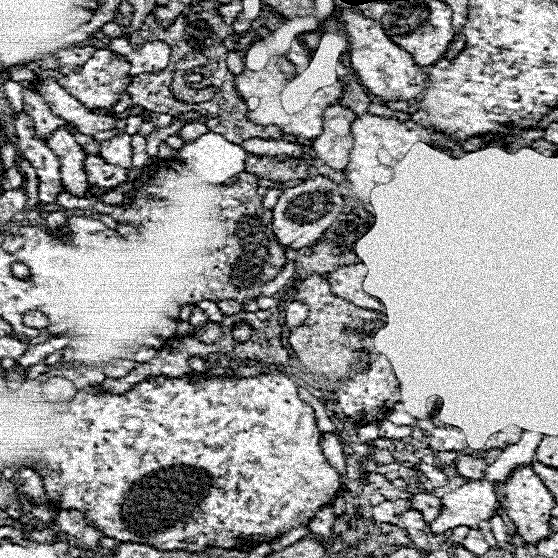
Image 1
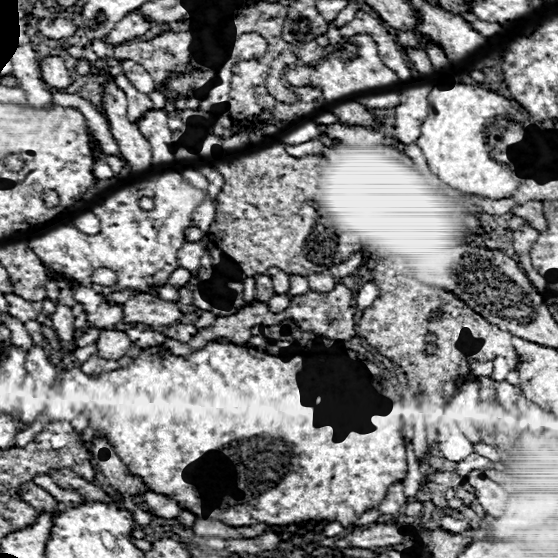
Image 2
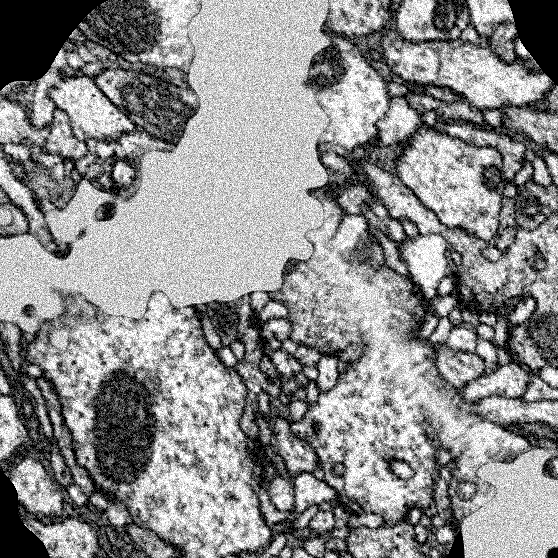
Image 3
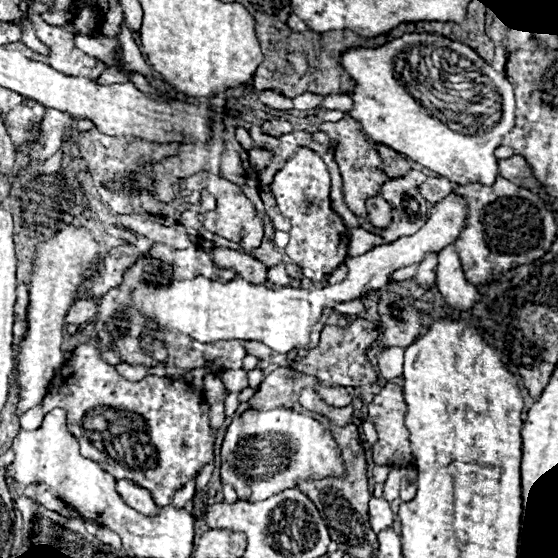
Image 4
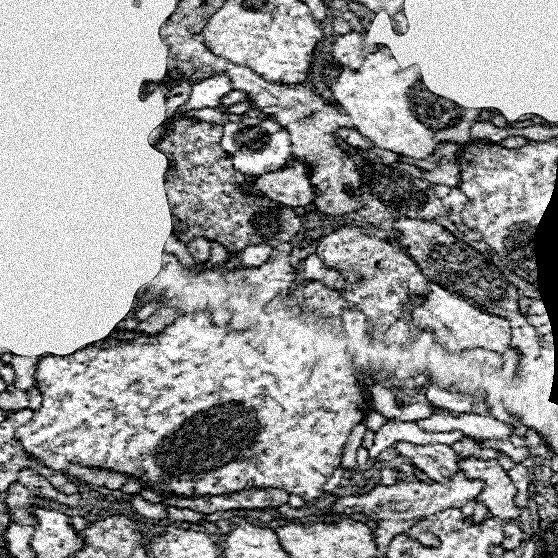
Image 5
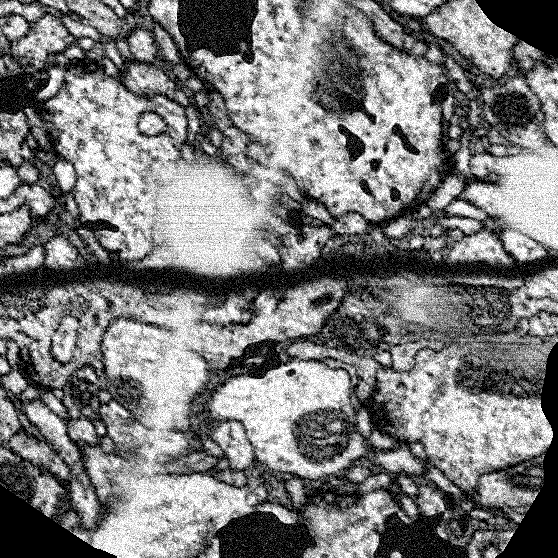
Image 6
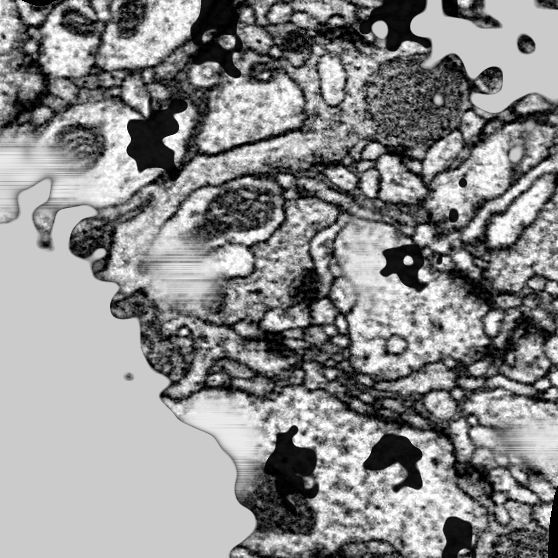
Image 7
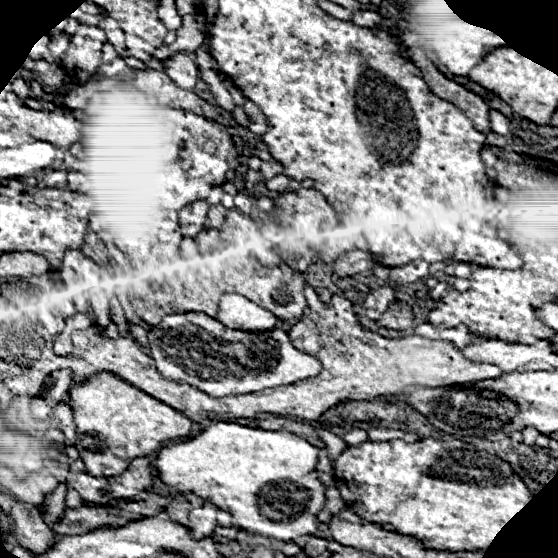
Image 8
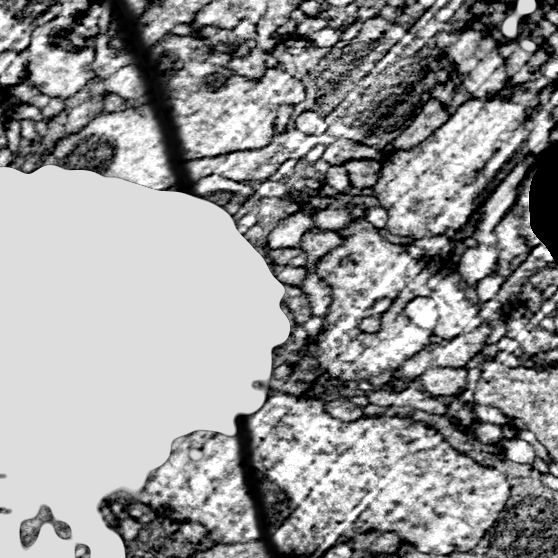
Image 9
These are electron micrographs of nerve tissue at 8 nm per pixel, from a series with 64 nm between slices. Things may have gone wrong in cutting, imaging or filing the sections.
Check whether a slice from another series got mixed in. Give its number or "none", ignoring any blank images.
4

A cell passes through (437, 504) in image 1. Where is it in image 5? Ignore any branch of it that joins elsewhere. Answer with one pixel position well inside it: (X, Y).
(438, 462)

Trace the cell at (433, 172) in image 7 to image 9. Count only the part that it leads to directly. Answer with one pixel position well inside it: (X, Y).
(431, 116)

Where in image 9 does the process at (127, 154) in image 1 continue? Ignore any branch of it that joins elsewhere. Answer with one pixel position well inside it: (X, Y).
(336, 178)

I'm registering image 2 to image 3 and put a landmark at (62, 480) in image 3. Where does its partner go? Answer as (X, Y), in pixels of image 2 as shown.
(226, 547)

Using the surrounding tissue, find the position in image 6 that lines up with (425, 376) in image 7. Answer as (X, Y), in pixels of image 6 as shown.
(137, 80)

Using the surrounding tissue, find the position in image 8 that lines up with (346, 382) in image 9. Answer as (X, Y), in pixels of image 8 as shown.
(235, 134)

